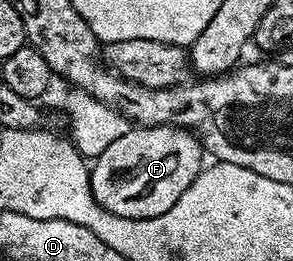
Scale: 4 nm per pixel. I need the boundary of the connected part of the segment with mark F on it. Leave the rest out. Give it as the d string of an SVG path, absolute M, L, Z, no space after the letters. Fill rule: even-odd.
M147 125L145 127L132 127L120 139L116 139L107 147L100 151L98 157L93 158L90 170L90 186L92 195L100 207L112 211L112 215L121 217L131 217L133 221L140 219L152 219L164 215L168 207L192 187L192 183L198 178L199 173L204 168L204 150L199 138L195 137L189 129L184 129L180 125Z

